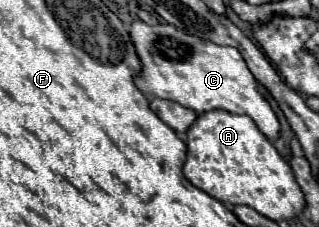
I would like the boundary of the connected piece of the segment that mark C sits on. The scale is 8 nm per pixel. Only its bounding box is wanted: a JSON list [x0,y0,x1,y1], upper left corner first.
[129,20,279,140]

